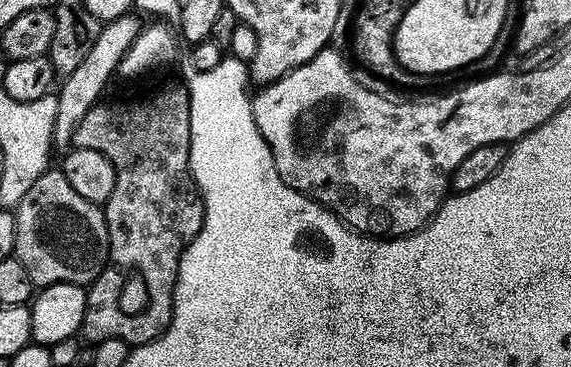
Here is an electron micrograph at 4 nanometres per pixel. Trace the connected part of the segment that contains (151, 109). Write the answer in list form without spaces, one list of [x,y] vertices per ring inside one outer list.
[[[185,86],[162,87],[155,95],[147,99],[138,99],[135,103],[106,103],[99,101],[95,103],[88,113],[84,113],[84,119],[80,125],[76,125],[73,146],[80,149],[96,149],[96,153],[104,153],[108,161],[116,169],[116,189],[112,189],[112,197],[104,205],[106,212],[106,224],[108,225],[108,237],[110,238],[110,261],[106,268],[97,275],[93,283],[89,284],[86,293],[86,308],[84,309],[84,321],[82,322],[81,338],[87,339],[90,345],[100,341],[108,341],[108,337],[116,337],[120,341],[137,345],[147,343],[156,337],[160,337],[170,324],[170,318],[174,312],[174,286],[178,280],[178,258],[184,253],[184,249],[200,233],[202,222],[206,216],[206,209],[202,206],[202,193],[194,181],[194,174],[190,172],[190,93]]]

